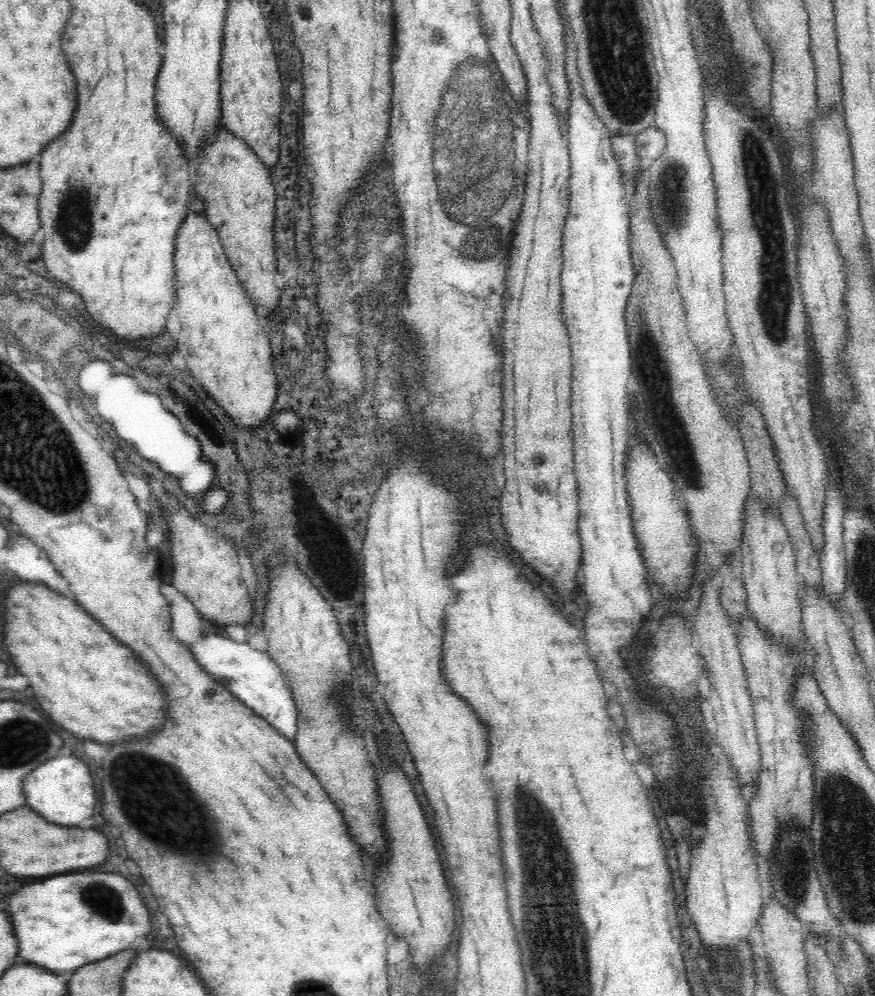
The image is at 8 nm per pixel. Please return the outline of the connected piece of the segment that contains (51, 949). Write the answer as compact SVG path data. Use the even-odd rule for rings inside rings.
M90 872L90 874L60 874L46 878L36 884L28 884L6 898L8 902L8 915L12 919L16 937L18 937L19 962L32 963L50 969L61 977L68 977L74 970L114 956L120 950L126 950L136 938L146 937L150 932L150 918L148 910L144 906L144 900L140 898L138 888L128 882L120 874L112 872Z

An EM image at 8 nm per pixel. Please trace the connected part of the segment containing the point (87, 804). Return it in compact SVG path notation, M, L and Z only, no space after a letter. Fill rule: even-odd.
M56 756L44 764L40 764L32 774L28 774L24 782L26 802L30 808L40 812L48 822L60 824L60 826L78 826L82 820L90 818L96 810L96 804L100 798L96 796L96 782L94 774L82 760L70 756Z

